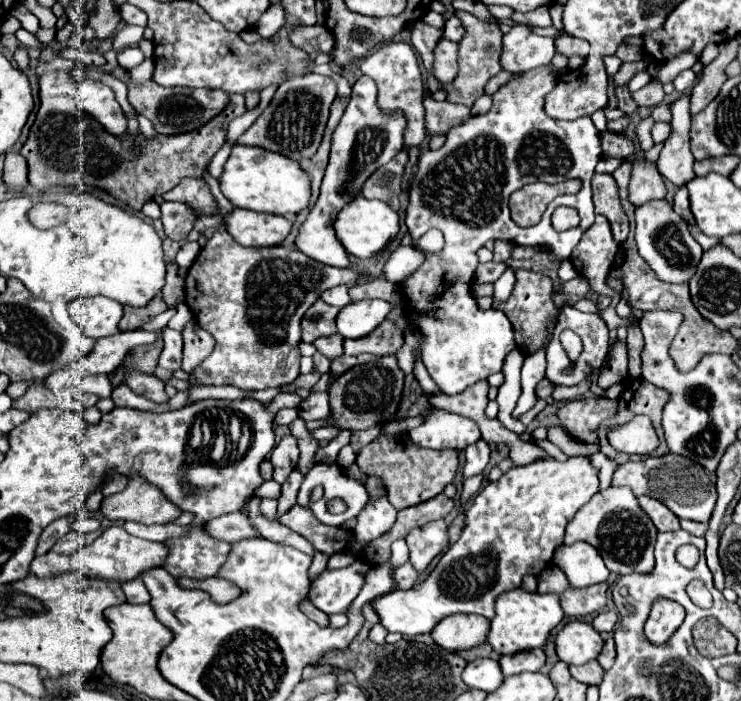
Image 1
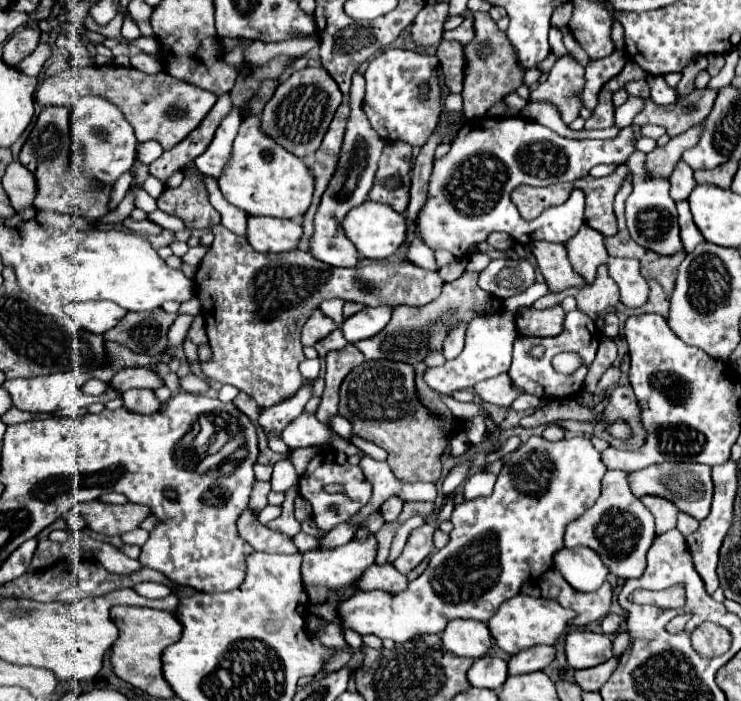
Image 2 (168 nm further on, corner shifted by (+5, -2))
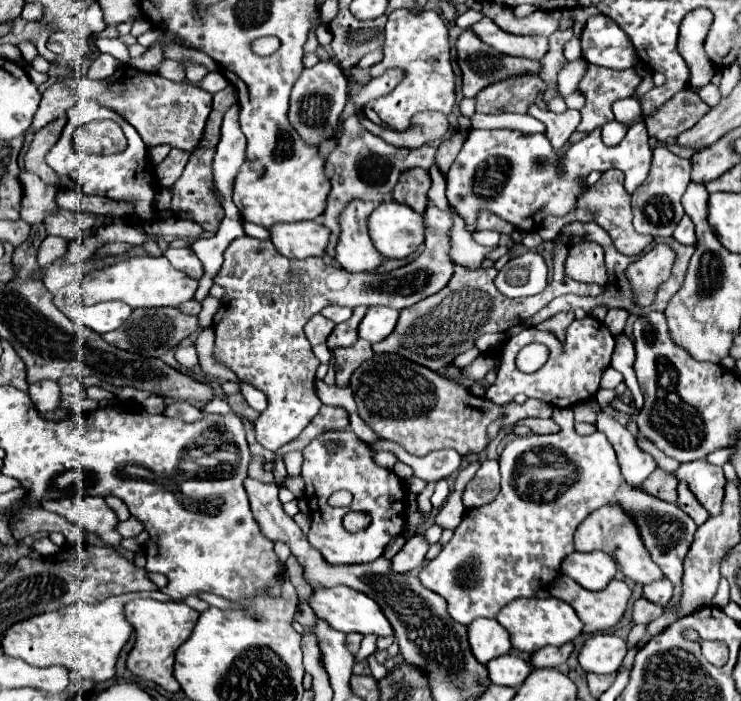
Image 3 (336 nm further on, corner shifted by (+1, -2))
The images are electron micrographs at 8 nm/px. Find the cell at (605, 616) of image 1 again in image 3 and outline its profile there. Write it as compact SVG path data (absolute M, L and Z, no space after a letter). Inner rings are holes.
M640 598L632 606L632 620L634 620L634 624L648 624L648 622L656 620L658 616L662 616L662 612L664 610L660 606L656 606L656 604Z

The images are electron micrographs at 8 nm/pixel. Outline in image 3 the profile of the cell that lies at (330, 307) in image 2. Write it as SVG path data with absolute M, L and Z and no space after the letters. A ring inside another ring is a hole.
M328 306L328 308L322 310L322 316L330 318L332 322L338 324L338 322L348 320L348 318L352 316L352 310L350 310L350 308L342 308L342 306Z

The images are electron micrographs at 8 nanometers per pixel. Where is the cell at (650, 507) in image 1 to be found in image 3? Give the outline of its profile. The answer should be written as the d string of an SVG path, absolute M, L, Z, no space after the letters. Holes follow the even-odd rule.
M656 468L648 478L646 482L642 482L642 490L646 490L646 494L654 494L656 498L662 498L664 502L676 502L678 498L678 492L676 492L676 486L678 486L678 480L670 474L670 472L664 472L660 468Z

